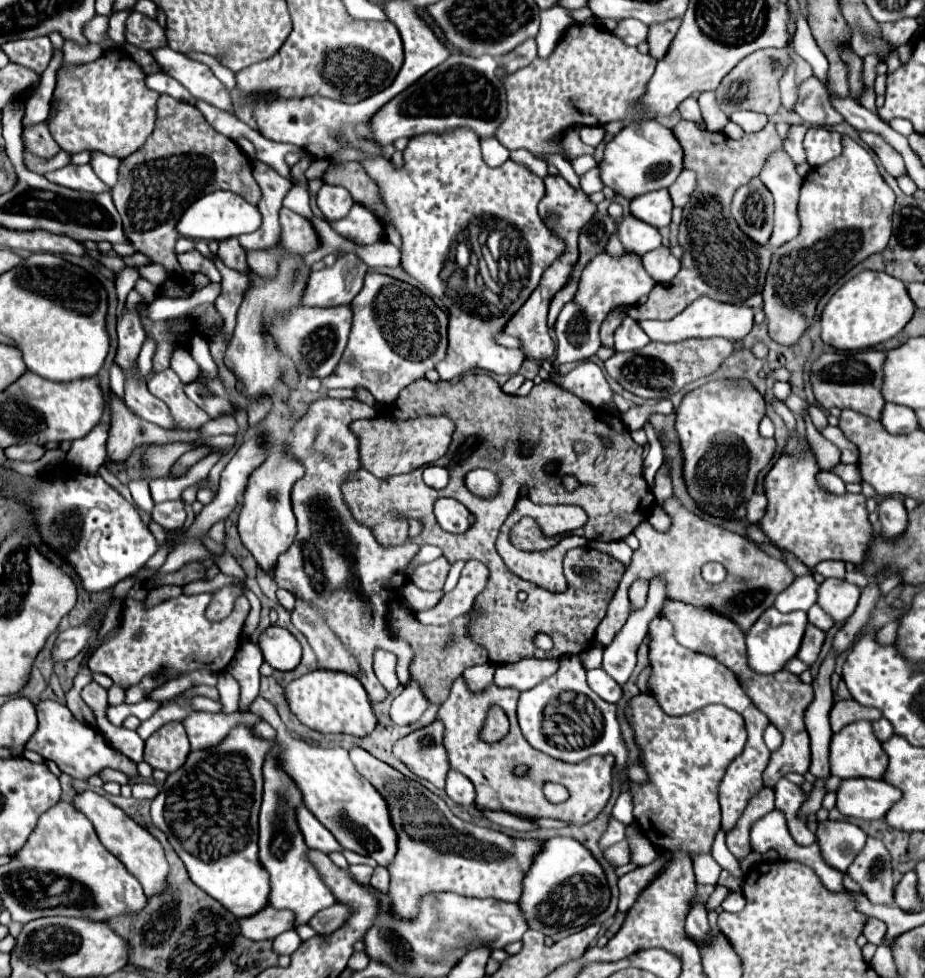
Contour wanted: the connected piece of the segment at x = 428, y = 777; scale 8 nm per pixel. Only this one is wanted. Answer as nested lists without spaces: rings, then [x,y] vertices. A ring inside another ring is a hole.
[[[435,719],[431,725],[409,733],[393,745],[393,755],[437,789],[445,789],[445,775],[449,771],[443,729],[441,719]]]

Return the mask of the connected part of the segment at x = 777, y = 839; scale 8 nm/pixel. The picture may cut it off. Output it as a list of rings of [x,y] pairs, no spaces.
[[[777,811],[765,815],[763,819],[759,819],[753,825],[751,849],[759,851],[759,853],[767,853],[769,849],[775,849],[779,853],[779,857],[785,861],[801,861],[801,863],[809,865],[823,879],[823,885],[829,891],[845,891],[843,873],[829,867],[829,863],[825,863],[821,859],[821,849],[817,847],[817,843],[813,843],[809,847],[797,845],[787,829],[783,815]]]

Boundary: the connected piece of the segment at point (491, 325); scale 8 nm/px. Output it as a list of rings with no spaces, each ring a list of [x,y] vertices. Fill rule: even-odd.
[[[469,129],[445,131],[441,135],[415,135],[409,139],[407,149],[403,151],[405,165],[403,169],[393,169],[391,163],[383,157],[363,161],[367,173],[375,179],[381,189],[381,197],[385,199],[387,213],[401,233],[403,259],[401,267],[405,273],[415,277],[431,297],[439,297],[439,301],[449,309],[449,349],[443,361],[437,363],[437,373],[441,379],[449,381],[471,369],[485,369],[499,375],[515,375],[525,359],[519,349],[505,349],[493,341],[493,333],[499,333],[507,321],[515,315],[515,311],[527,301],[533,289],[539,285],[541,273],[563,253],[563,243],[543,225],[537,203],[545,195],[543,179],[517,165],[507,161],[501,167],[489,167],[481,159],[481,147],[477,133]],[[485,215],[485,287],[479,297],[473,293],[451,295],[447,291],[447,281],[441,277],[441,271],[449,259],[451,245],[455,243],[459,231],[467,229],[471,221],[483,219]]]

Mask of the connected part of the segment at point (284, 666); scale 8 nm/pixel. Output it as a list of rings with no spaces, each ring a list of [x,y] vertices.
[[[271,625],[261,633],[259,645],[265,661],[277,671],[291,671],[301,663],[301,645],[283,627]]]

